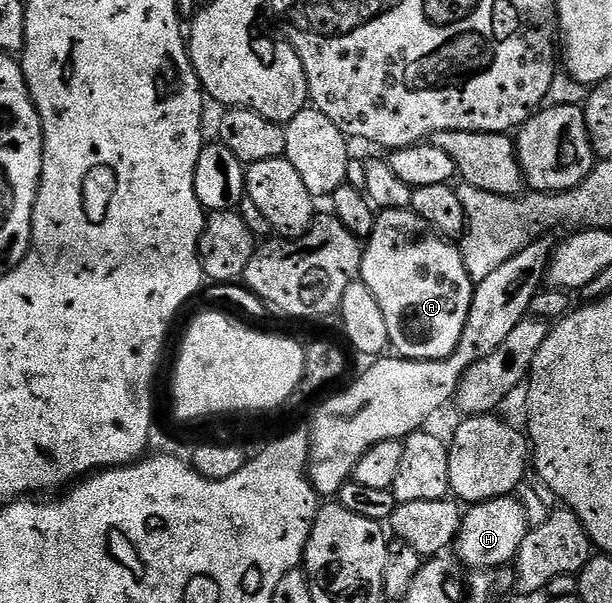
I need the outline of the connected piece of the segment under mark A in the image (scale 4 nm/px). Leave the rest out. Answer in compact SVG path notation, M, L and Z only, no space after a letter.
M386 208L377 212L377 221L373 227L373 233L367 237L363 244L360 283L367 285L371 294L375 294L375 302L379 302L379 310L383 310L383 318L387 321L387 334L392 351L403 360L446 360L452 356L459 346L459 338L463 338L463 326L467 326L467 318L473 301L474 277L470 276L467 266L461 257L461 249L452 240L439 235L423 218L419 218L409 208Z

